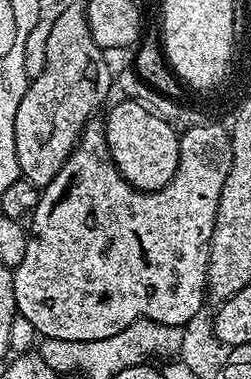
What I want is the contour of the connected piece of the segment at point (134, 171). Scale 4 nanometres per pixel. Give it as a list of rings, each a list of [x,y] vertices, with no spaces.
[[[123,99],[108,115],[105,115],[105,126],[109,153],[125,181],[133,184],[138,191],[156,191],[171,180],[179,164],[180,136],[169,124],[161,121],[161,117],[153,117],[153,113],[148,113],[144,107],[137,105],[132,99]]]

